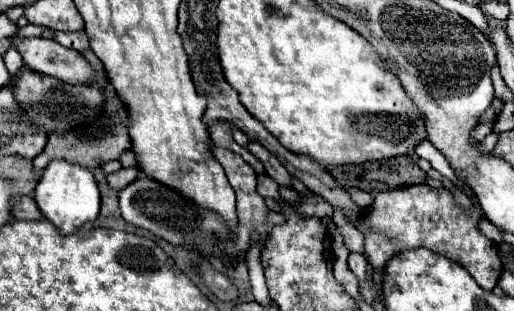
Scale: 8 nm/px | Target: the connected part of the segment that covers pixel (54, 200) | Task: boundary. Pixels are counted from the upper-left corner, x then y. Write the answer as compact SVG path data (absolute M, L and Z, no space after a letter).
M51 161L43 171L39 185L35 187L35 203L43 211L43 215L57 227L61 235L71 235L79 227L89 221L95 221L99 215L99 187L93 179L93 173L85 167L67 163L67 161Z

